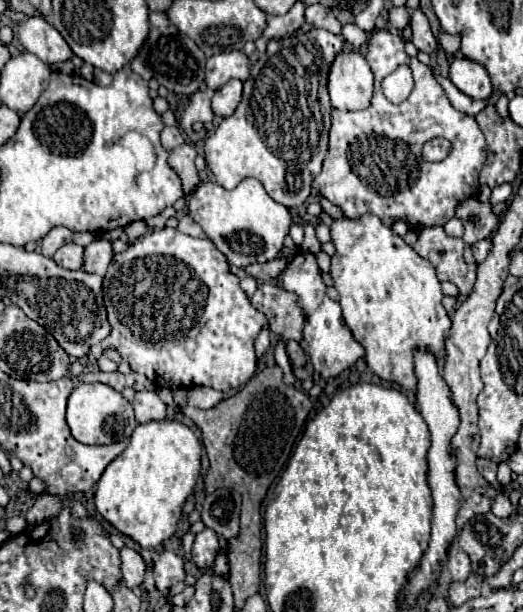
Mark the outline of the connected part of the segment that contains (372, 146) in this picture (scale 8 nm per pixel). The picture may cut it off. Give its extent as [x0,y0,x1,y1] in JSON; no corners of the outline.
[315,31,485,229]

